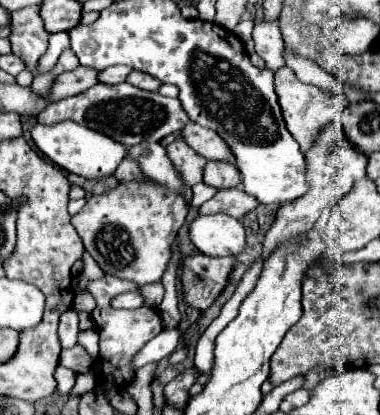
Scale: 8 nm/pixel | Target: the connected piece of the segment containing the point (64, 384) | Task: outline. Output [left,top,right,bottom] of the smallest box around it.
[54,366,77,395]

